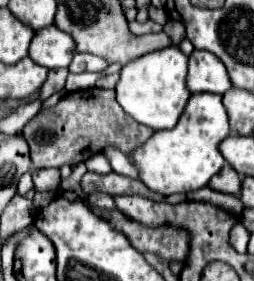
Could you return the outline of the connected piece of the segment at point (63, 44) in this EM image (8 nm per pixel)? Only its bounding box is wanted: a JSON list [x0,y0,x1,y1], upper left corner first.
[30,25,74,69]

